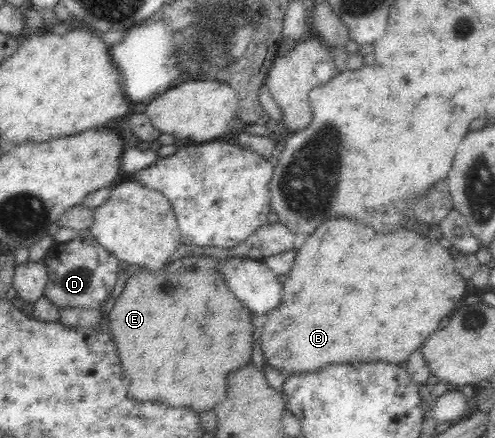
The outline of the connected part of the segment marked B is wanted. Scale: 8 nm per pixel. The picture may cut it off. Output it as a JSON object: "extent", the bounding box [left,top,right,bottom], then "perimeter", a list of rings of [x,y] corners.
{"extent":[259,219,467,377],"perimeter":[[[327,219],[296,251],[292,268],[282,284],[281,299],[266,313],[265,327],[259,333],[265,363],[283,377],[315,373],[333,364],[407,362],[427,337],[439,329],[441,319],[451,315],[455,305],[462,304],[466,297],[467,281],[457,272],[457,261],[437,233],[423,237],[401,229],[357,243],[355,237],[359,231],[363,231],[363,225],[355,219]]]}

